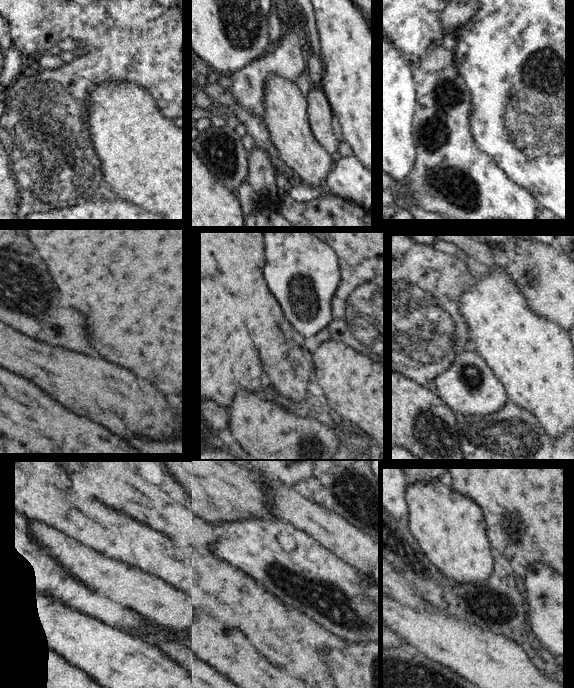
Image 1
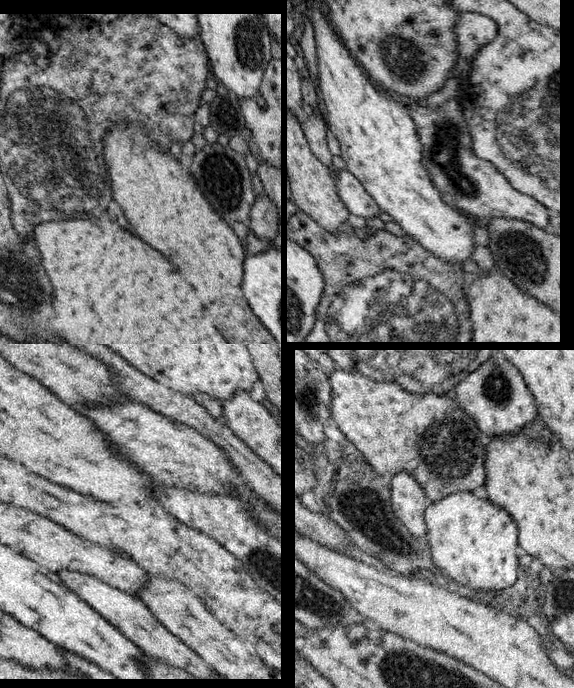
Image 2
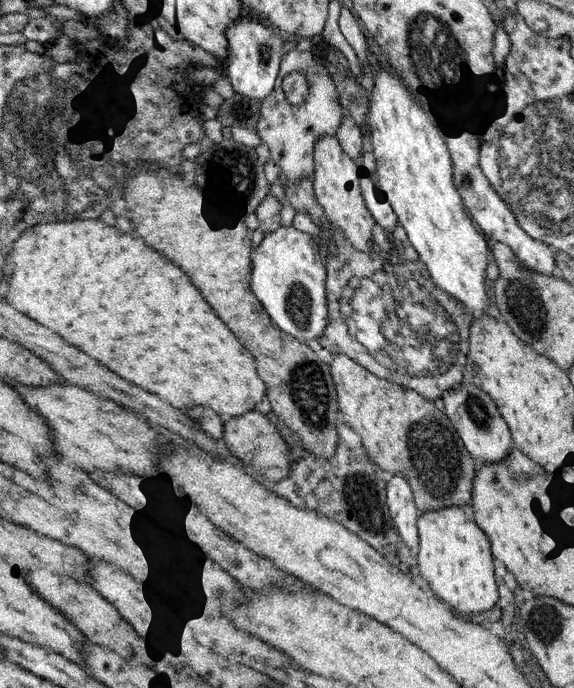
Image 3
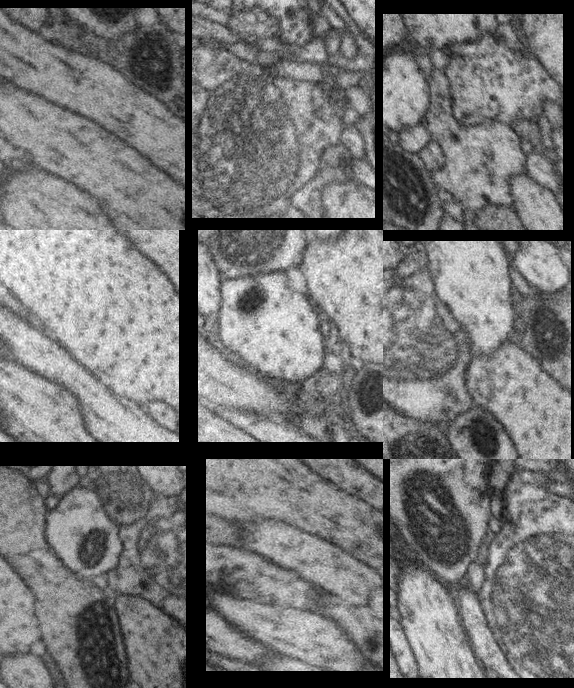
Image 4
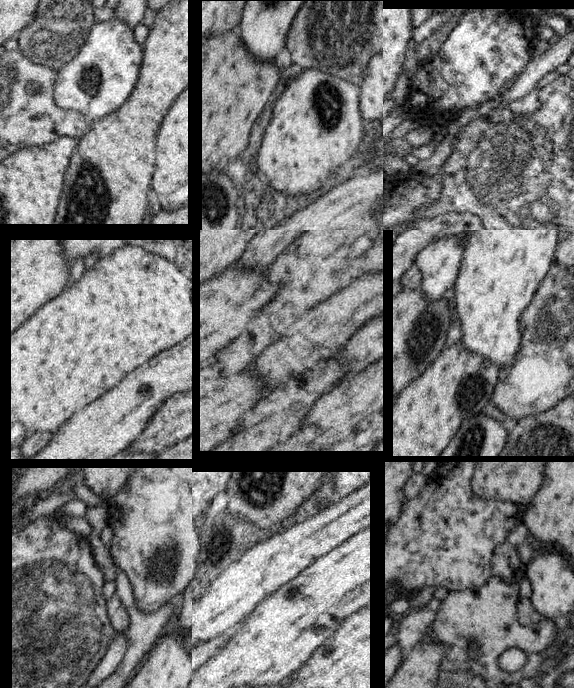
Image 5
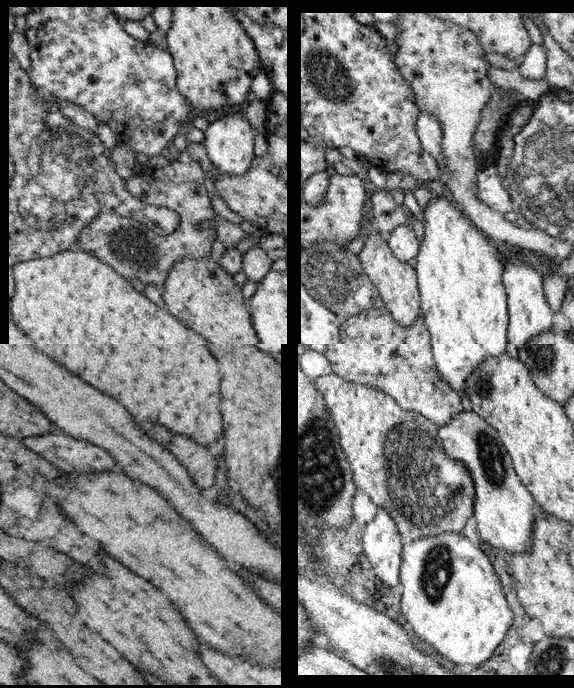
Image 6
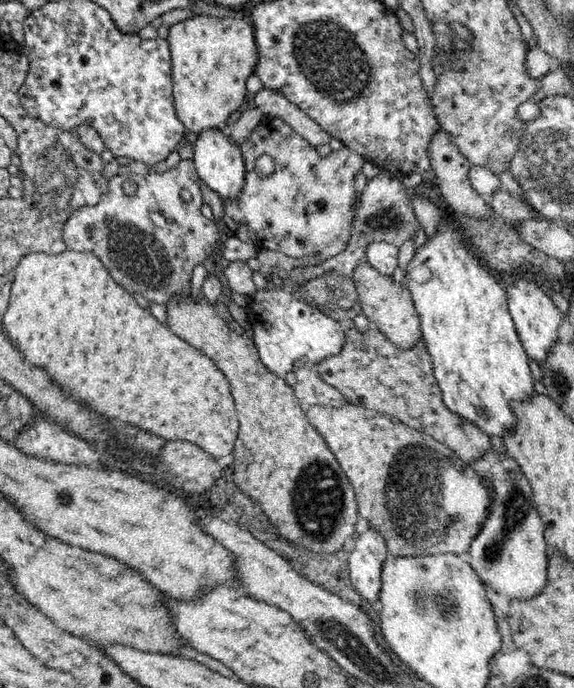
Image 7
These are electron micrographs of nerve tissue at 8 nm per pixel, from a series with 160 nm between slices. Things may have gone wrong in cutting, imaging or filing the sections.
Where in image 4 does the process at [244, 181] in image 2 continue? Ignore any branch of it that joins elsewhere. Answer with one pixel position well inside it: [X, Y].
[402, 185]

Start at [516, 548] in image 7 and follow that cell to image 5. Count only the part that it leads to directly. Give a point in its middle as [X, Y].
[264, 25]

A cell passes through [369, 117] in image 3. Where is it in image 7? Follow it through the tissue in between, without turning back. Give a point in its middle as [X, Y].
[481, 364]

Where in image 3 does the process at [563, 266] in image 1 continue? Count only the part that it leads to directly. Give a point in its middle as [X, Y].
[542, 310]

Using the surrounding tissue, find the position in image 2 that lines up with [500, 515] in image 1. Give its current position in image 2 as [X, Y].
[532, 506]

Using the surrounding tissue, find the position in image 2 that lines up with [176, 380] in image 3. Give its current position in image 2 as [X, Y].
[175, 373]

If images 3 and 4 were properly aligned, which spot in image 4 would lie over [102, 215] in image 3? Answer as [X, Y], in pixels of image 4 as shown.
[294, 204]

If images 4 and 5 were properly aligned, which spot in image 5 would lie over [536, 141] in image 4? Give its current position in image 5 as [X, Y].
[420, 586]

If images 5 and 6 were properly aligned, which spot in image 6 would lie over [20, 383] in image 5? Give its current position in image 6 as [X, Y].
[187, 370]

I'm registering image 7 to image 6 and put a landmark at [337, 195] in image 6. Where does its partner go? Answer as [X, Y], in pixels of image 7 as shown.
[319, 193]

